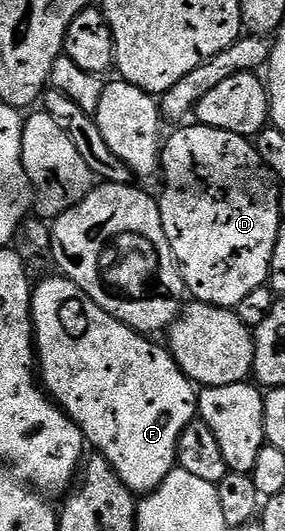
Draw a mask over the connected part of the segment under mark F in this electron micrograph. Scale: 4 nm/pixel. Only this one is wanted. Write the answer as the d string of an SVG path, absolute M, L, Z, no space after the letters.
M45 277L41 284L33 287L33 338L35 340L35 359L39 364L39 379L43 384L44 390L50 399L66 411L68 415L75 421L75 425L82 433L85 434L86 444L90 448L93 447L100 458L107 460L115 469L118 477L123 481L123 485L127 485L127 489L136 493L138 496L144 497L161 486L172 471L178 466L177 460L177 442L180 441L180 435L185 429L198 418L197 397L198 388L193 380L188 379L179 369L179 365L173 360L172 355L164 346L161 347L152 338L146 337L140 331L132 331L123 321L119 321L115 317L111 317L111 313L107 313L99 305L95 305L95 301L91 301L91 297L87 297L87 293L83 293L83 289L79 289L79 285L75 285L69 279L64 277L56 277L57 279L49 279L53 277Z

